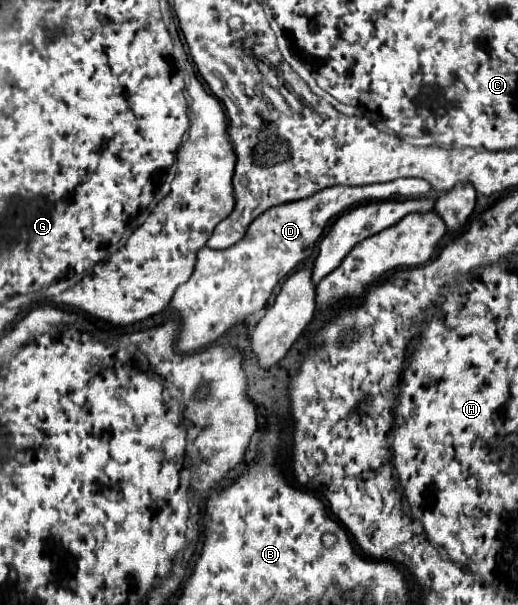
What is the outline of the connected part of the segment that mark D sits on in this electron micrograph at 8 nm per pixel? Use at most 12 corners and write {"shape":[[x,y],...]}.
{"shape":[[419,178],[329,186],[263,212],[229,250],[201,248],[171,300],[179,350],[267,304],[331,218],[421,198]]}

